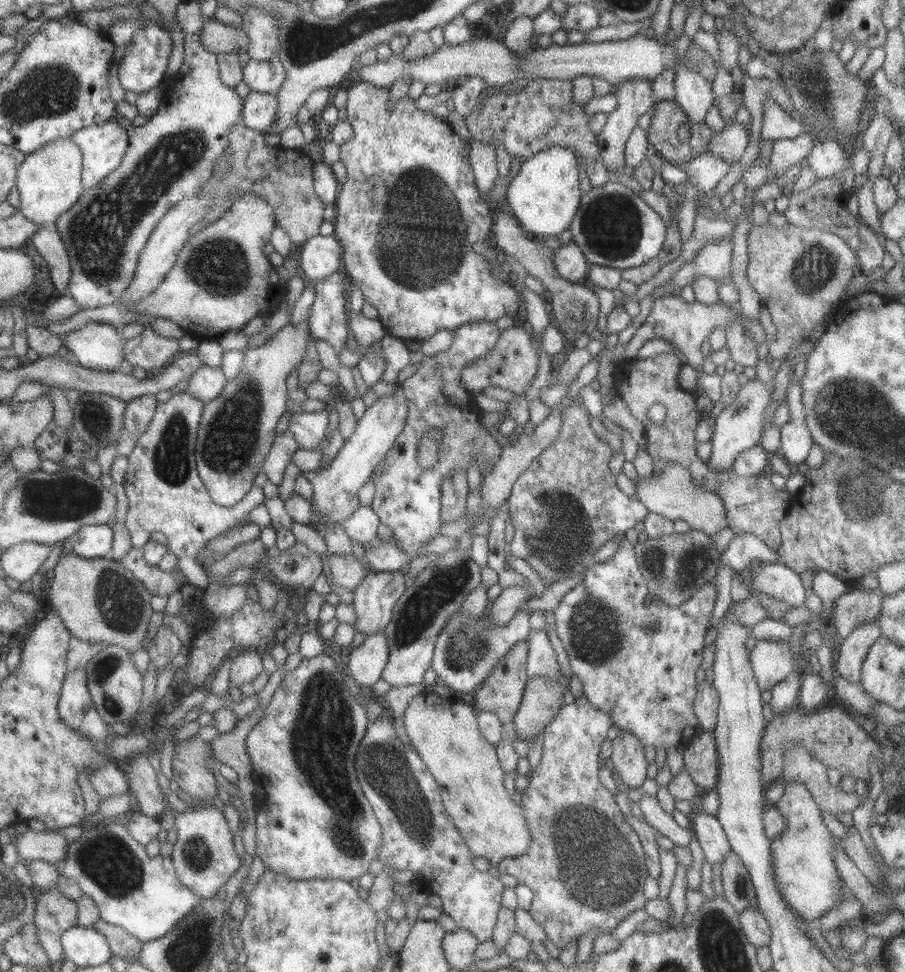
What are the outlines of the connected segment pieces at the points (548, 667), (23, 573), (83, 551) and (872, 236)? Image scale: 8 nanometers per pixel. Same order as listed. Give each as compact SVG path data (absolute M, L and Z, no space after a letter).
M532 630L526 638L528 643L528 656L526 661L526 674L530 679L540 676L557 678L561 674L560 665L556 660L557 655L552 649L547 631Z
M23 543L8 549L3 554L2 568L10 578L24 583L31 581L44 562L48 560L53 546L38 543Z
M89 525L65 542L63 555L76 553L89 559L107 558L115 544L115 531L110 525Z
M861 222L859 225L859 235L861 245L856 251L857 262L860 262L862 273L870 275L882 265L882 260L885 259L888 253L882 237Z

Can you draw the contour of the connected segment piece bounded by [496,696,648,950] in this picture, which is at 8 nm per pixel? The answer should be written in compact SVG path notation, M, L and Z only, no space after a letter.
M578 697L570 704L562 704L555 717L543 728L540 738L543 742L542 759L540 764L533 768L530 777L530 783L521 793L521 802L524 815L526 815L527 824L530 825L531 844L523 855L517 857L508 857L502 859L496 866L501 874L514 876L517 884L525 884L533 892L533 899L528 912L532 918L544 929L547 941L552 942L558 949L563 950L569 943L579 941L590 930L598 930L599 934L612 932L624 918L630 916L636 910L645 908L646 897L643 893L643 880L646 880L647 869L644 861L644 849L636 831L630 826L624 815L620 812L620 808L616 803L613 793L611 793L599 779L599 769L603 764L601 758L601 746L606 740L608 730L612 728L613 722L608 714L604 714L600 709L594 708L586 698Z

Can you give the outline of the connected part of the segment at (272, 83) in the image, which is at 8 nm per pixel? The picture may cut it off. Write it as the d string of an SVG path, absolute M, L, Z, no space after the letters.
M278 54L268 62L251 59L245 67L245 82L254 92L278 96L287 78L286 66Z

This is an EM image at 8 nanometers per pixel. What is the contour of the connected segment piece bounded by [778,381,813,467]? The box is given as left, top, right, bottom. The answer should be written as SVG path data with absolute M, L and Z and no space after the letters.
M800 381L790 384L786 397L789 419L780 427L781 446L778 452L791 467L797 467L806 461L813 444L813 438L805 423L802 393Z

